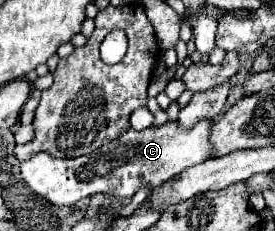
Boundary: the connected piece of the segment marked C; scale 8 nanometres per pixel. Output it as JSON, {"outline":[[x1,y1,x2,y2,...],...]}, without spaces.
{"outline":[[201,118,193,128,181,128,179,120,167,120,163,126,149,126,145,130,129,128,117,140,87,156,63,160,51,158,47,152,39,152,21,162,21,176,35,194,55,206,73,206,81,198,97,192,115,194,119,198,133,196,141,186,153,188,155,184,169,180,169,176,179,174,183,168,197,166,213,158,211,126,213,120]]}

